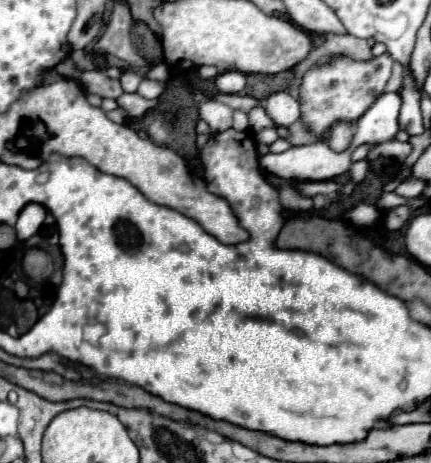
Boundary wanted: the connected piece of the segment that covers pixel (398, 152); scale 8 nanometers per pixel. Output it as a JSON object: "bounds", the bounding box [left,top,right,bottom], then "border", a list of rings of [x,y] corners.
{"bounds":[368,140,412,162],"border":[[[394,140],[375,145],[374,150],[368,154],[368,160],[374,160],[374,158],[378,158],[378,156],[392,156],[392,158],[396,158],[398,162],[404,162],[410,152],[412,152],[412,144],[410,144],[410,142]]]}

